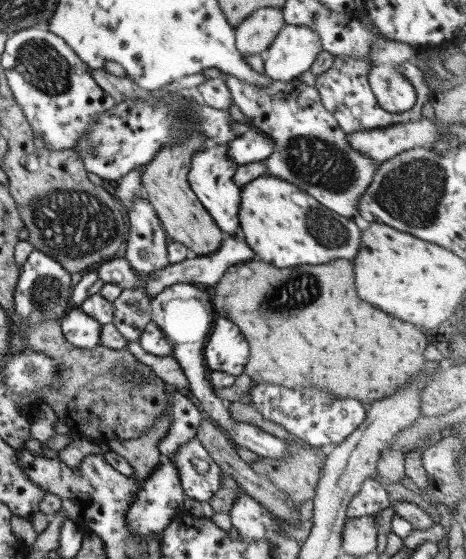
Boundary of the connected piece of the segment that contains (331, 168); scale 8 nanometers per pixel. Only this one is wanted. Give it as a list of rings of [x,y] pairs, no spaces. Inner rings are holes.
[[[219,72],[219,75],[221,74],[226,77],[224,83],[229,91],[231,101],[240,109],[242,115],[249,119],[249,123],[253,125],[251,128],[262,131],[266,137],[274,142],[272,154],[263,159],[264,175],[280,177],[284,181],[298,186],[298,189],[315,198],[318,203],[331,209],[332,212],[351,219],[360,230],[366,229],[369,222],[359,216],[357,203],[363,191],[372,181],[373,173],[376,171],[379,162],[363,157],[346,144],[345,133],[338,127],[334,116],[324,109],[316,89],[308,87],[299,79],[297,79],[298,87],[292,83],[292,80],[286,82],[274,80],[266,86],[258,88],[258,86],[242,82],[242,80],[238,80],[230,74]]]

